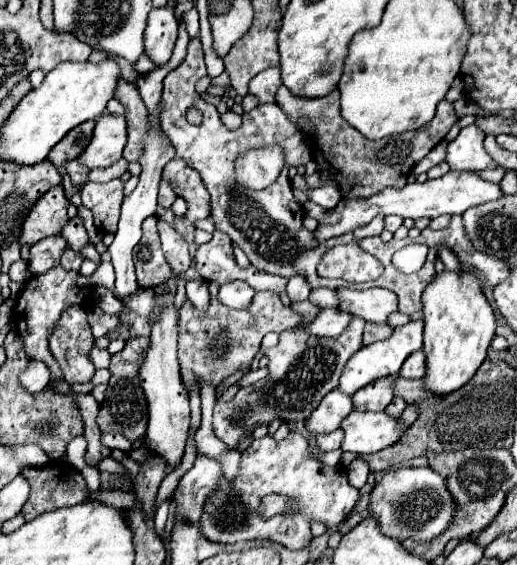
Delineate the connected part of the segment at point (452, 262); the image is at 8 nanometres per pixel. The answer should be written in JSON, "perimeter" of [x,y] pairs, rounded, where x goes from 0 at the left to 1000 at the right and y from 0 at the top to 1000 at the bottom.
{"perimeter":[[[847,435],[847,453],[855,457],[863,478],[878,478],[878,481],[890,481],[894,478],[890,467],[886,467],[886,460],[882,460],[882,453],[863,435]]]}

